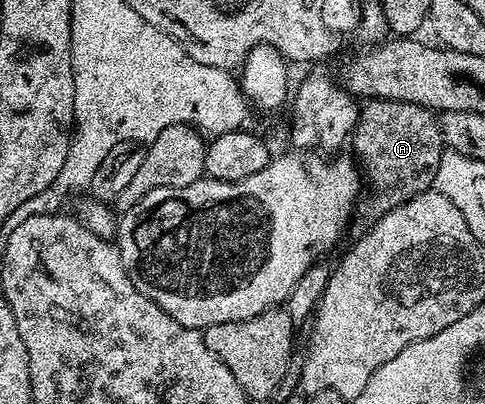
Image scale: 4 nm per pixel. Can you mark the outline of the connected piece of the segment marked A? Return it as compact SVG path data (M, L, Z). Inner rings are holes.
M374 98L360 106L360 118L352 131L350 146L356 149L355 157L362 167L367 189L368 186L372 189L372 194L365 193L357 201L350 223L351 233L356 236L367 234L378 219L394 208L433 189L438 160L442 160L446 149L440 123L433 111L413 102L385 98Z

